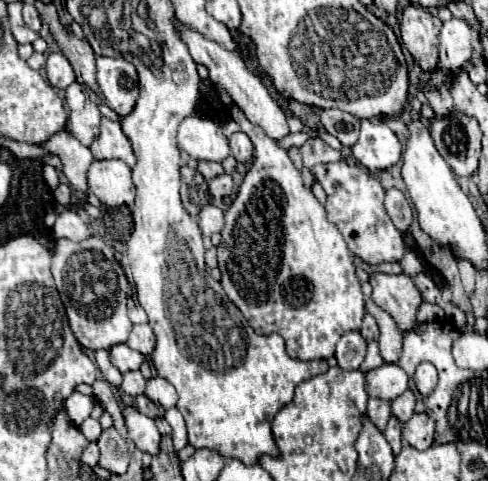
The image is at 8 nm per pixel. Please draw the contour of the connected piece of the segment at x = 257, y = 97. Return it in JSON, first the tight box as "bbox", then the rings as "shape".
{"bbox":[174,22,290,140],"shape":[[[174,22],[174,24],[176,24],[176,28],[178,28],[180,38],[186,42],[186,46],[188,46],[190,56],[194,58],[194,62],[196,62],[196,64],[204,64],[204,66],[210,70],[210,80],[212,80],[216,86],[220,86],[222,90],[226,90],[226,92],[230,94],[230,98],[240,106],[240,110],[244,112],[244,116],[246,116],[252,124],[264,128],[264,132],[266,132],[268,136],[272,136],[274,140],[280,140],[280,138],[284,138],[284,136],[290,134],[290,128],[288,128],[288,122],[286,122],[286,114],[284,114],[284,112],[280,110],[280,106],[272,100],[272,96],[268,94],[268,90],[266,90],[266,86],[260,82],[260,78],[254,76],[254,74],[246,68],[246,64],[242,62],[242,58],[240,58],[236,52],[230,52],[230,50],[222,48],[220,44],[216,44],[216,42],[204,38],[202,34],[190,30],[188,26],[184,26],[184,24],[180,24],[180,22]]]}

